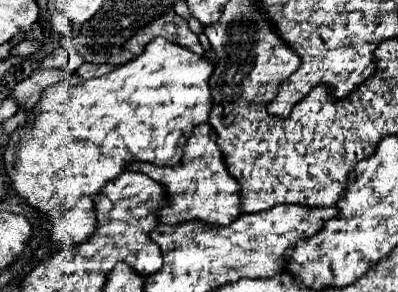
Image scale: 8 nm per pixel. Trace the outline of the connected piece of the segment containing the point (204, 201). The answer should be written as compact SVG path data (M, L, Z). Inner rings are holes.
M210 123L196 125L192 131L192 137L188 139L184 147L184 159L170 167L158 167L152 163L132 163L128 169L142 171L150 175L154 181L162 183L170 195L170 205L158 213L162 223L182 223L190 219L200 219L204 223L212 225L230 225L234 219L240 217L240 185L232 175L228 173L228 167L224 163L224 155L218 151L216 143L218 135L212 129Z

